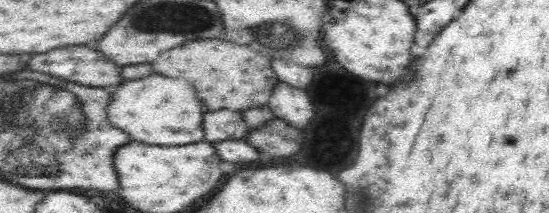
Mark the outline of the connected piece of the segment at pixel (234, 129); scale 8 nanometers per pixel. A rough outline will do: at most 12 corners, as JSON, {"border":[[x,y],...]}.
{"border":[[231,110],[203,114],[205,142],[241,140],[243,118]]}

